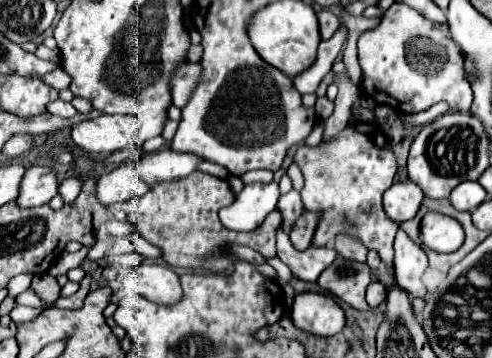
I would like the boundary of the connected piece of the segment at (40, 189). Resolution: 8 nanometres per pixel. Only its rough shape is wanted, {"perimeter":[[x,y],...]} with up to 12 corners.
{"perimeter":[[31,166],[21,180],[17,206],[47,204],[57,194],[51,166]]}

